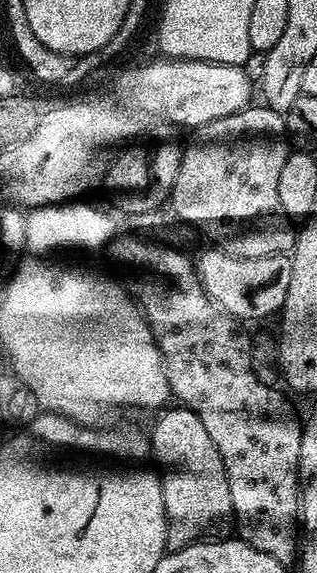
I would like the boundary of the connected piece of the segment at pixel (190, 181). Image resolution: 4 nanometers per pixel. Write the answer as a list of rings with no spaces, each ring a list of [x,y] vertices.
[[[249,106],[227,117],[216,118],[199,127],[190,144],[185,145],[180,170],[169,199],[179,217],[194,224],[263,224],[270,228],[274,216],[283,215],[280,204],[280,170],[284,158],[292,150],[292,140],[286,131],[286,117],[269,106]]]

